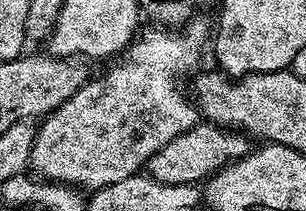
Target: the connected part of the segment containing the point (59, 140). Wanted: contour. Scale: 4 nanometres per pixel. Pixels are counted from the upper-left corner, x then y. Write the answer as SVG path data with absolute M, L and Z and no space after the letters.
M196 16L192 21L177 30L167 28L153 29L146 31L144 38L142 34L142 36L137 37L128 45L128 49L119 55L118 61L120 63L117 66L110 67L105 74L100 74L97 78L96 75L89 77L88 81L84 83L84 86L78 88L78 92L74 92L74 96L70 96L70 100L66 100L57 110L53 110L51 114L47 115L39 123L36 131L36 139L34 140L34 148L32 149L32 161L30 163L31 169L39 177L50 182L58 182L65 186L74 186L77 188L87 188L89 191L95 192L101 190L104 186L118 184L118 180L126 180L132 174L137 173L141 167L147 164L150 156L154 156L154 152L158 152L162 148L162 144L170 144L170 140L174 140L174 136L178 136L182 132L186 132L196 126L198 121L198 107L189 95L188 98L184 95L184 90L180 87L180 81L184 78L184 70L193 69L192 71L195 71L197 69L195 66L199 64L200 57L204 54L204 41L207 38L209 41L210 38L210 26L208 30L207 20L201 18L201 16Z

